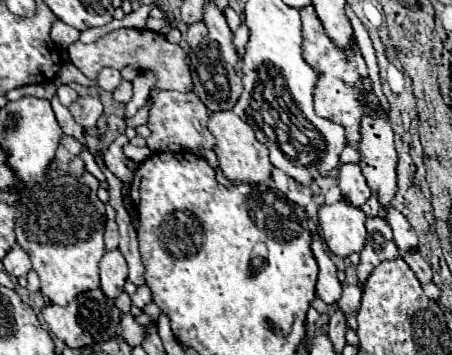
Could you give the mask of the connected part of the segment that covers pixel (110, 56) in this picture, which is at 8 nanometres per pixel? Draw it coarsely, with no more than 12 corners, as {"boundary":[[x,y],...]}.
{"boundary":[[115,29],[69,47],[89,79],[135,65],[155,89],[191,89],[185,51],[161,33]]}

